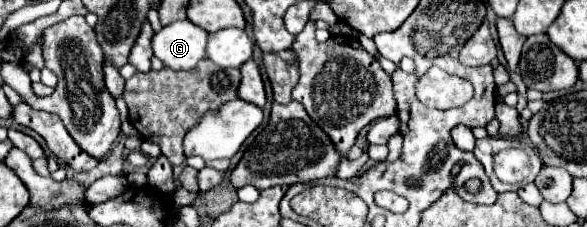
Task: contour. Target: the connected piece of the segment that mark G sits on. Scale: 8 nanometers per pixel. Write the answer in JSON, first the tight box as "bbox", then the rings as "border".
{"bbox":[152,19,208,71],"border":[[[188,19],[162,27],[152,37],[152,51],[164,67],[174,71],[190,71],[206,55],[208,33]]]}

